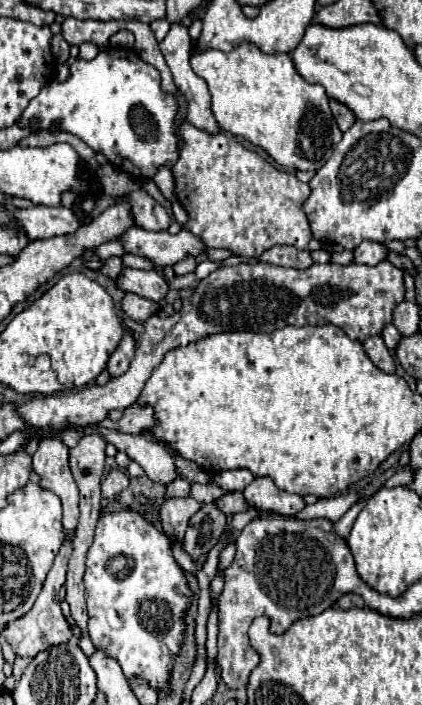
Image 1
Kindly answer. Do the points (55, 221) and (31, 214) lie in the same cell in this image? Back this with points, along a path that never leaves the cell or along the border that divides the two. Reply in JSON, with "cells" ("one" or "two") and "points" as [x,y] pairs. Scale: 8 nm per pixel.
{"cells":"one","points":[[50,224]]}

